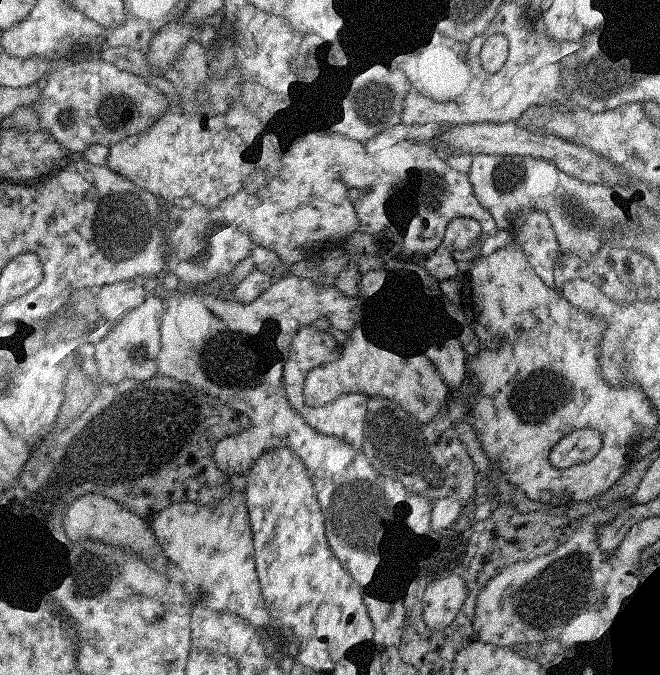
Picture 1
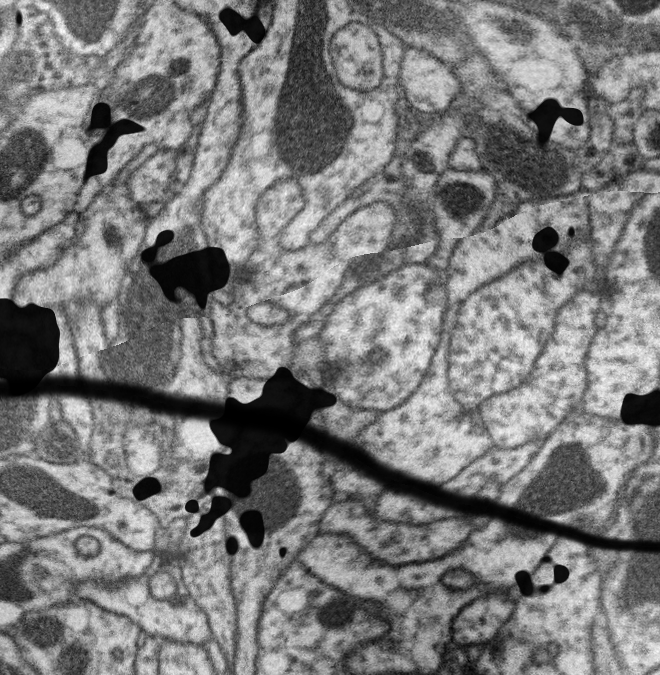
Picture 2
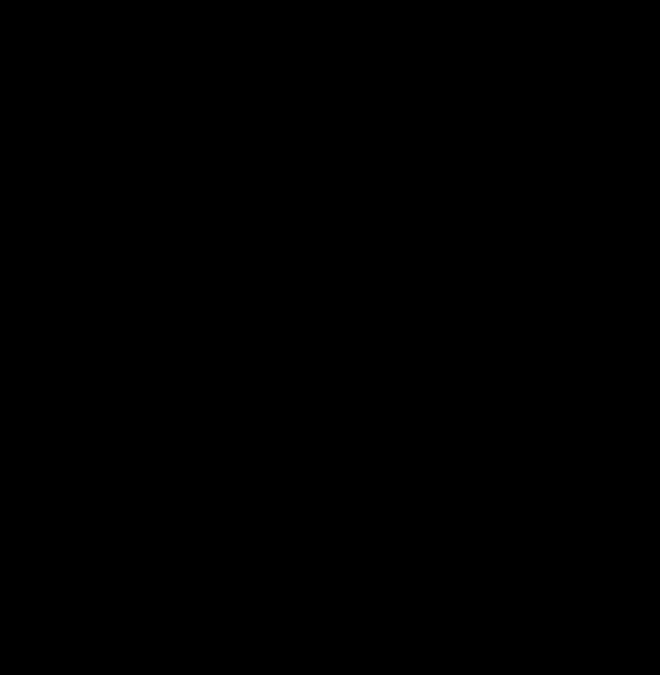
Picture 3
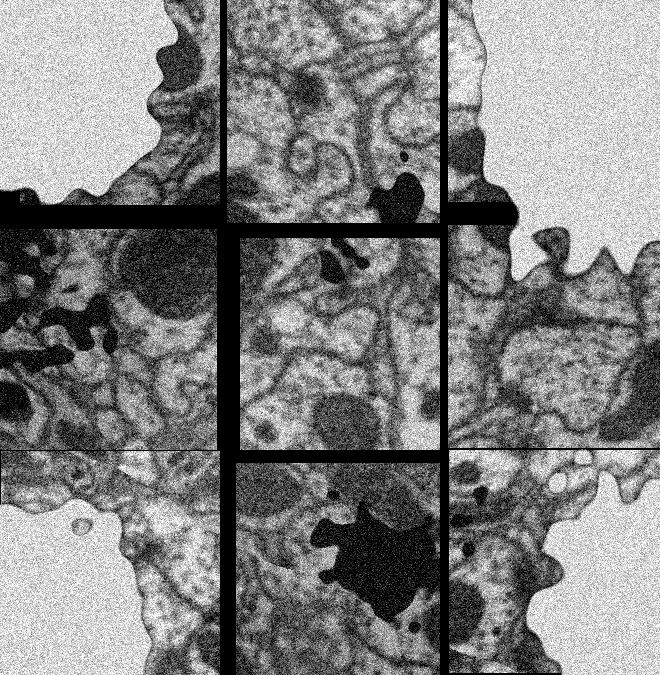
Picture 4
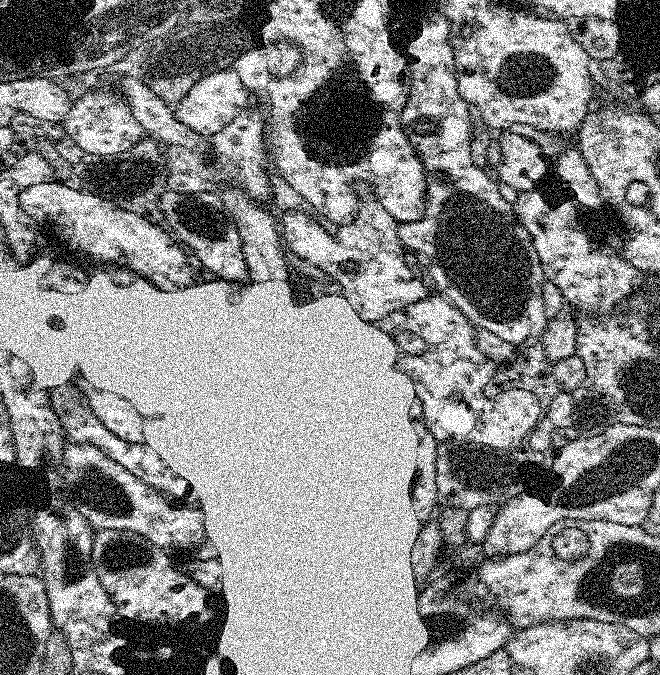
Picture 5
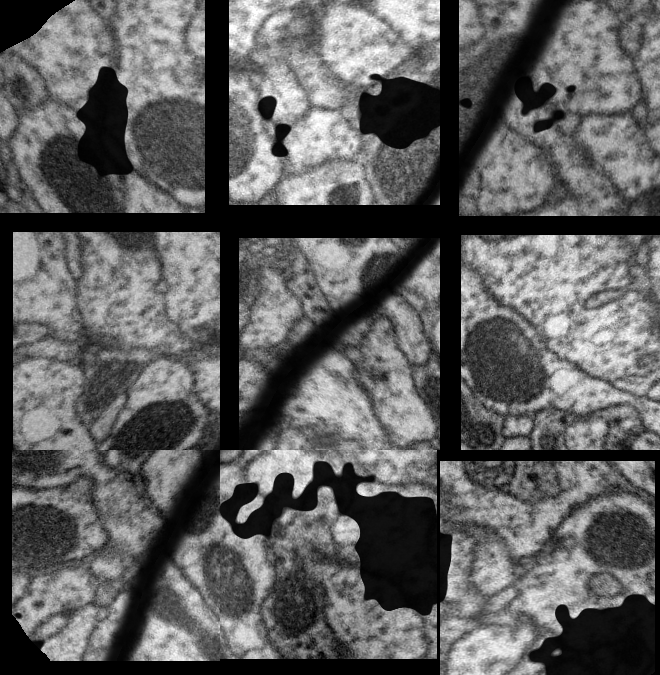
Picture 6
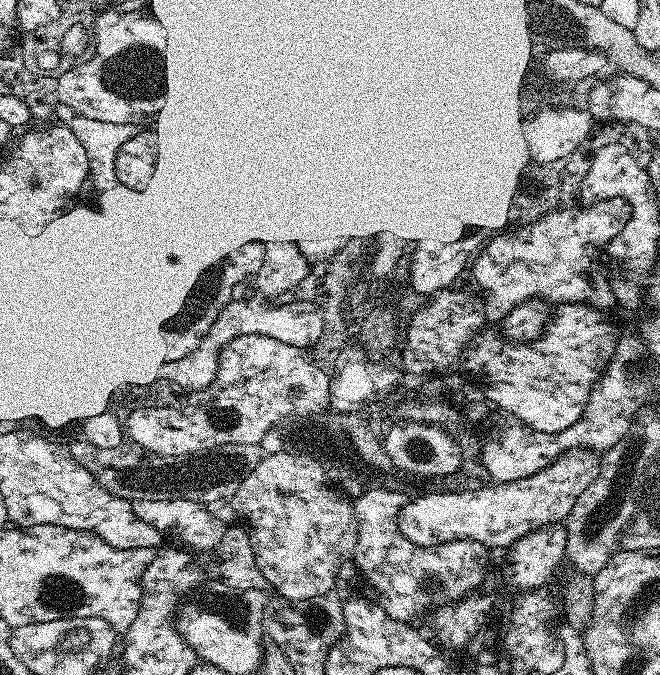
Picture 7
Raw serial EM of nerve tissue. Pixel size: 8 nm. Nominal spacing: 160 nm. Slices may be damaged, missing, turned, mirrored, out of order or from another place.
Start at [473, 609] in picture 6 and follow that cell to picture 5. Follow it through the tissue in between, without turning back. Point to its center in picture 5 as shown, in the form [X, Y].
[282, 57]

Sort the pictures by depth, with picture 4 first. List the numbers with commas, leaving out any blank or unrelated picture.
4, 7, 5, 2, 1, 6

